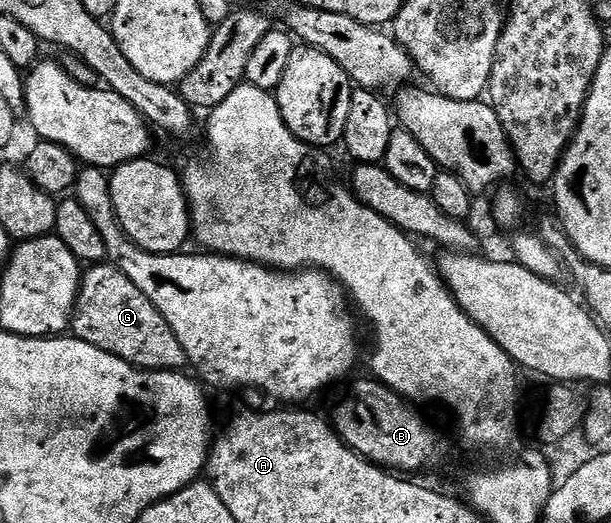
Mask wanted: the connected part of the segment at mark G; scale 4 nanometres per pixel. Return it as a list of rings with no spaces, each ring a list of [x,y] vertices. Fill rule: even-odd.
[[[96,263],[82,276],[71,330],[78,340],[115,354],[130,365],[151,372],[178,371],[187,366],[186,352],[176,333],[140,288],[115,265]]]

